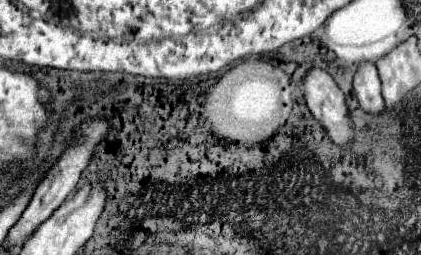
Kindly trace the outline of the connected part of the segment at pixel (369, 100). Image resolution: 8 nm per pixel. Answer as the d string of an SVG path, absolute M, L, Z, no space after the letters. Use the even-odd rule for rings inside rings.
M361 64L355 80L353 80L353 90L359 100L359 106L373 116L379 116L385 112L385 102L381 96L381 82L375 64Z

